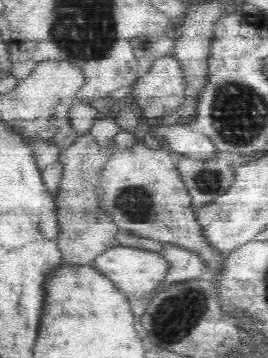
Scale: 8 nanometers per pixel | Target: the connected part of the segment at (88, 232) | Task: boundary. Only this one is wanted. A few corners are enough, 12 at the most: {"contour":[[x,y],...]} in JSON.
{"contour":[[90,134],[60,150],[55,205],[63,266],[92,266],[120,229],[98,207],[115,150]]}

